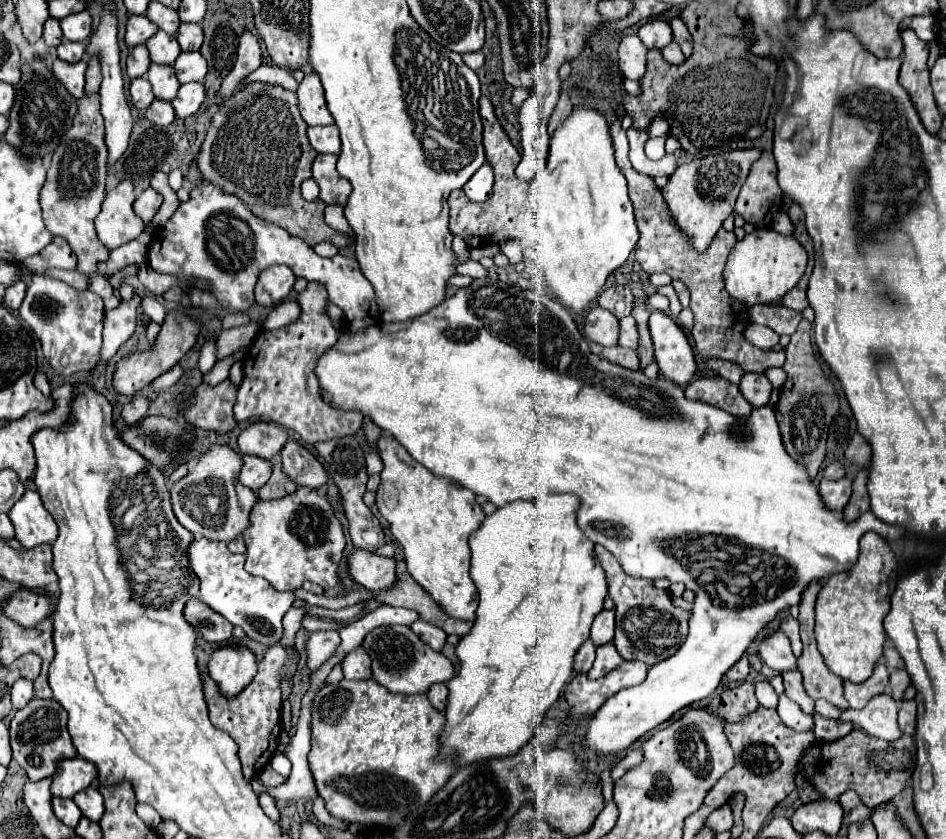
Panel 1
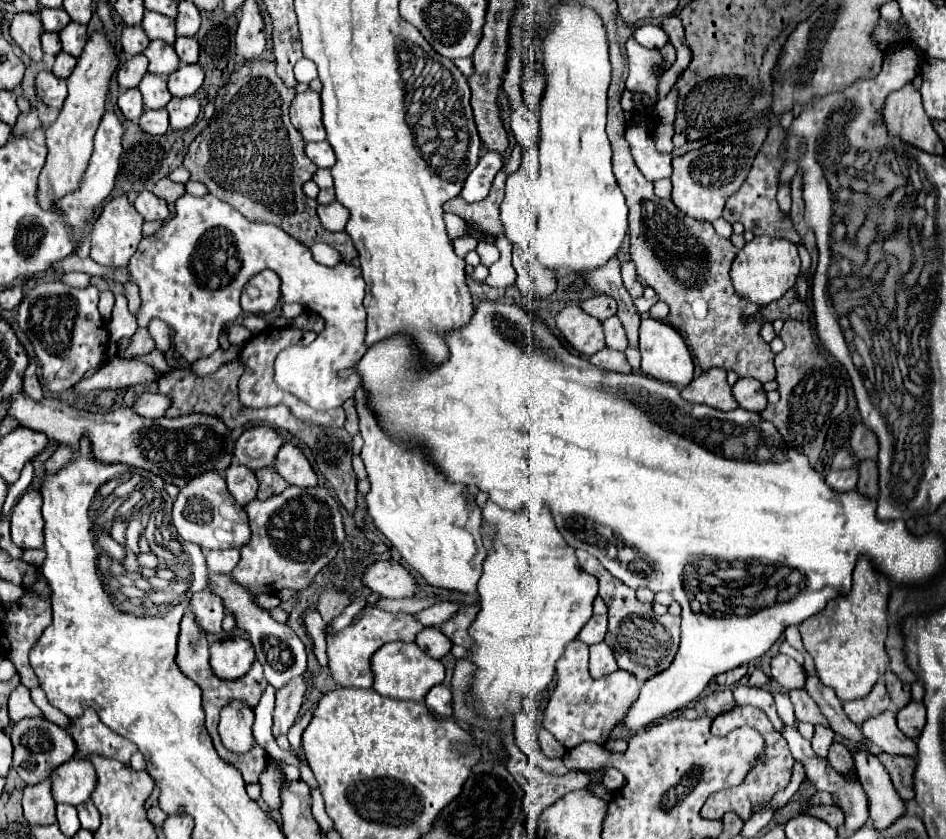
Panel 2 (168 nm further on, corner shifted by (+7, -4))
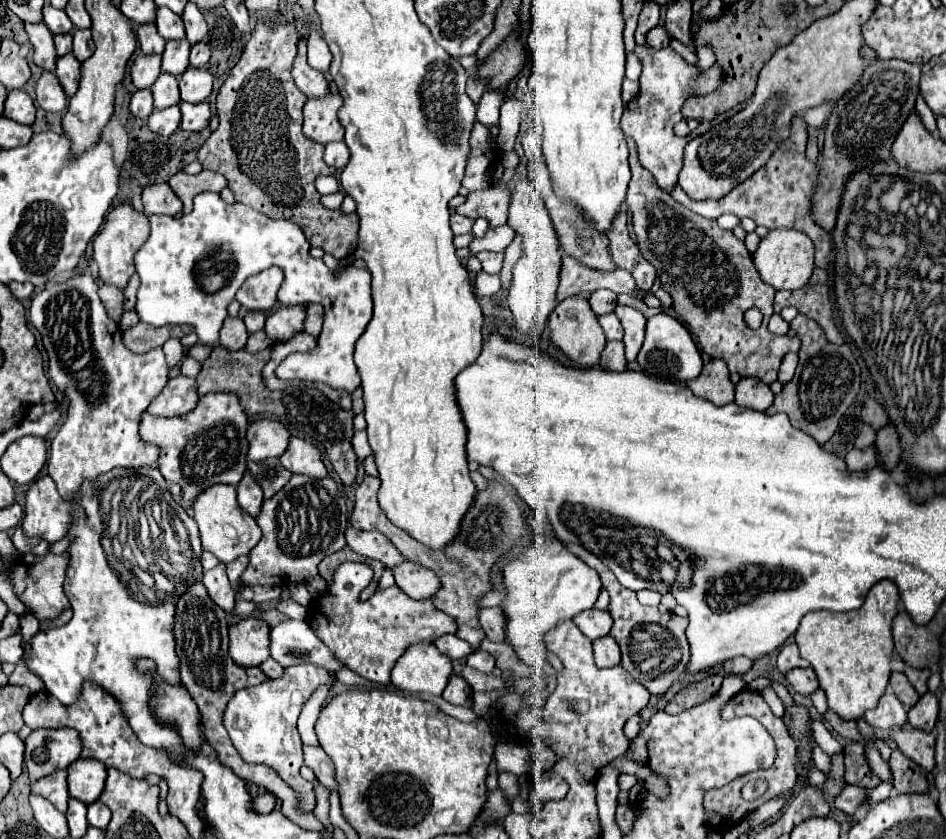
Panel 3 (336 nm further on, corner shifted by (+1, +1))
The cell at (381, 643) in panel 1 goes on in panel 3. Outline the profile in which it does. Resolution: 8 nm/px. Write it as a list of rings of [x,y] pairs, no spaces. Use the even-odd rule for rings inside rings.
[[[430,642],[410,644],[392,668],[390,682],[404,692],[440,696],[452,674],[452,662]]]

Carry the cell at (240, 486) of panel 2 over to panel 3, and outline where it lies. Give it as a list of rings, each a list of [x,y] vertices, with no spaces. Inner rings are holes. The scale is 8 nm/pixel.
[[[244,472],[242,480],[238,482],[236,486],[236,492],[238,492],[238,502],[240,506],[250,514],[250,516],[256,516],[258,514],[258,508],[262,506],[262,488],[254,482],[254,478],[250,476],[250,472]]]

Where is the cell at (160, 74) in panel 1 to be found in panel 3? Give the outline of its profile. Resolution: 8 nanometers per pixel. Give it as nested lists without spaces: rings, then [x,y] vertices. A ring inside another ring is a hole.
[[[160,74],[156,78],[156,82],[152,84],[152,96],[154,96],[154,108],[156,110],[164,110],[168,106],[174,106],[180,102],[180,92],[178,92],[178,84],[176,78],[170,74]]]

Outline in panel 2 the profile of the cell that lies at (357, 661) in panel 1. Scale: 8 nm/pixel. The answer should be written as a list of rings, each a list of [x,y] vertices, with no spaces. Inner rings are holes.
[[[368,605],[362,613],[362,617],[346,627],[344,631],[338,631],[334,635],[328,635],[328,659],[330,659],[330,671],[338,685],[342,687],[372,687],[374,683],[374,671],[370,667],[372,655],[390,641],[408,641],[412,643],[416,639],[416,633],[420,633],[424,625],[416,619],[416,615],[406,613],[388,613],[374,605]]]

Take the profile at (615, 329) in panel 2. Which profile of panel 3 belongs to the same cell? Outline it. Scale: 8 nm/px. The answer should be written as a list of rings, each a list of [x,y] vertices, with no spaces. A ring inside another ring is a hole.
[[[616,314],[598,316],[598,322],[604,328],[604,334],[606,334],[608,340],[622,340],[624,338],[624,330],[622,330],[622,324],[620,324]]]

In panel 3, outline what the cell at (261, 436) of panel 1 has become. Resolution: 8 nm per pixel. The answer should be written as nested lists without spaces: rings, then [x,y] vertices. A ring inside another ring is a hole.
[[[256,420],[248,426],[246,440],[250,444],[248,460],[260,462],[266,458],[278,458],[288,448],[290,432],[278,420]]]

